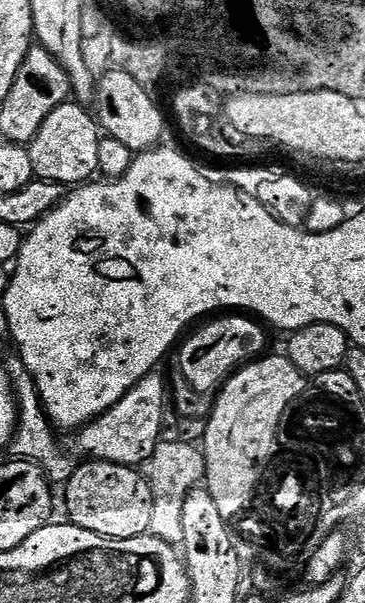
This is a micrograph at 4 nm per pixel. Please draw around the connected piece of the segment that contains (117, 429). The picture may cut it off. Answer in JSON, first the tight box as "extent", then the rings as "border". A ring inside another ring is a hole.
{"extent":[75,371,166,467],"border":[[[153,371],[143,377],[120,402],[102,416],[89,421],[75,434],[76,445],[85,453],[85,458],[133,467],[143,466],[150,459],[162,440],[160,432],[164,429],[164,405],[166,409],[166,381],[158,374]]]}

